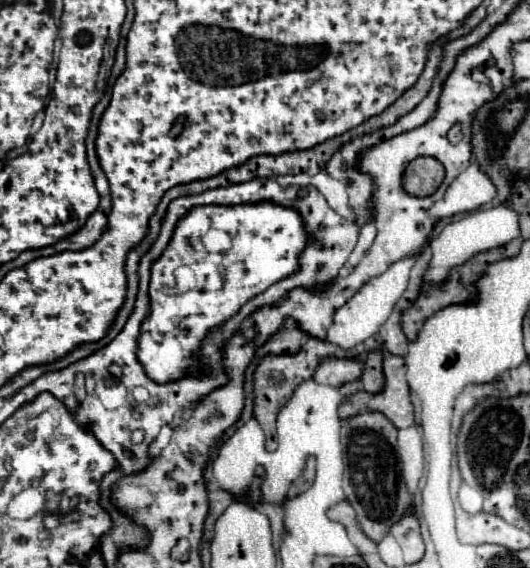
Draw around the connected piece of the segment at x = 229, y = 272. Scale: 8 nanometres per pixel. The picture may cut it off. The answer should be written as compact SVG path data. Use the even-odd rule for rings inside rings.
M263 200L255 204L237 204L237 206L207 204L207 206L189 208L187 214L179 218L167 248L157 260L153 260L153 266L151 266L149 314L141 324L141 332L137 340L137 360L143 366L145 374L157 384L167 384L167 382L181 380L185 376L201 374L205 370L205 362L195 352L201 348L201 342L205 340L209 330L221 326L225 320L237 314L247 300L265 292L271 284L295 274L299 270L299 256L311 240L313 238L307 232L301 214L295 208L281 206L275 202ZM183 264L195 272L197 286L183 294L171 294L169 290L175 288L173 272L177 266L183 266Z

